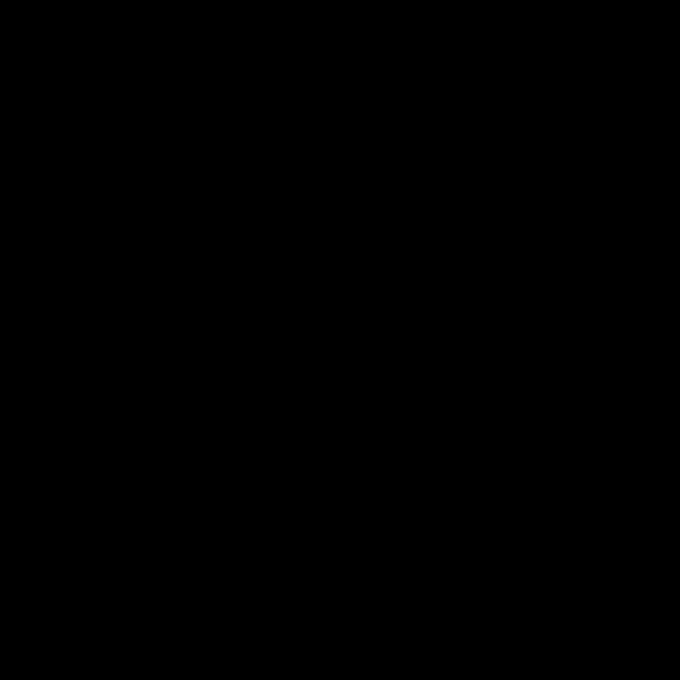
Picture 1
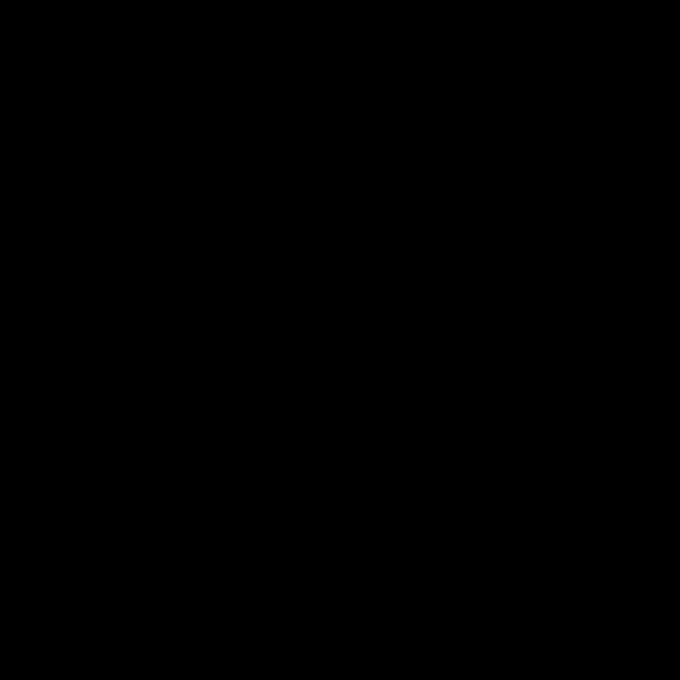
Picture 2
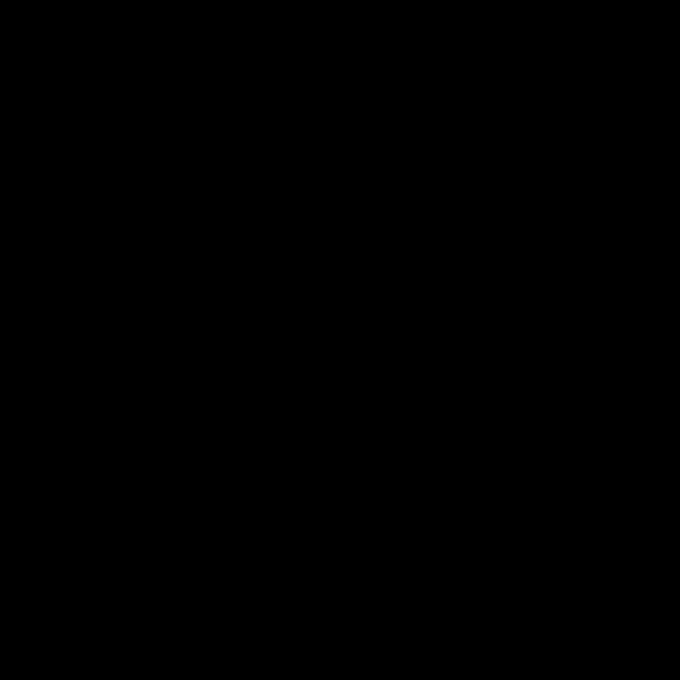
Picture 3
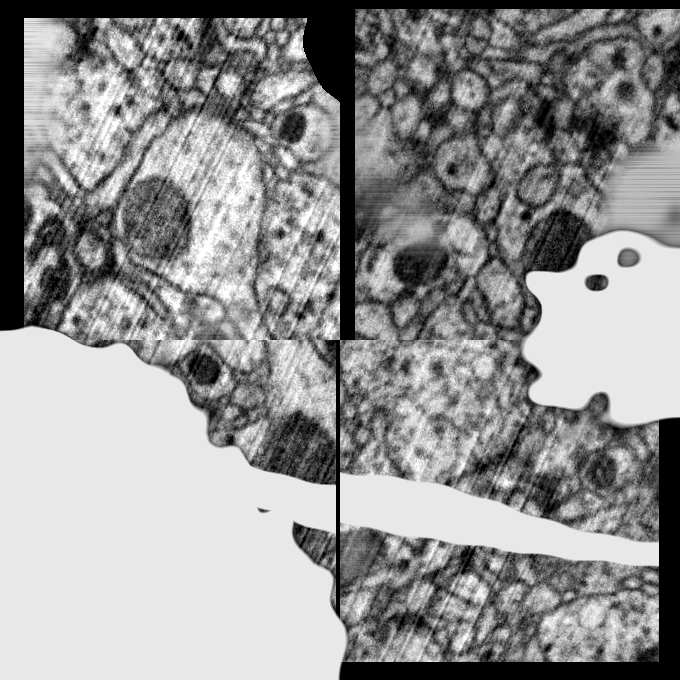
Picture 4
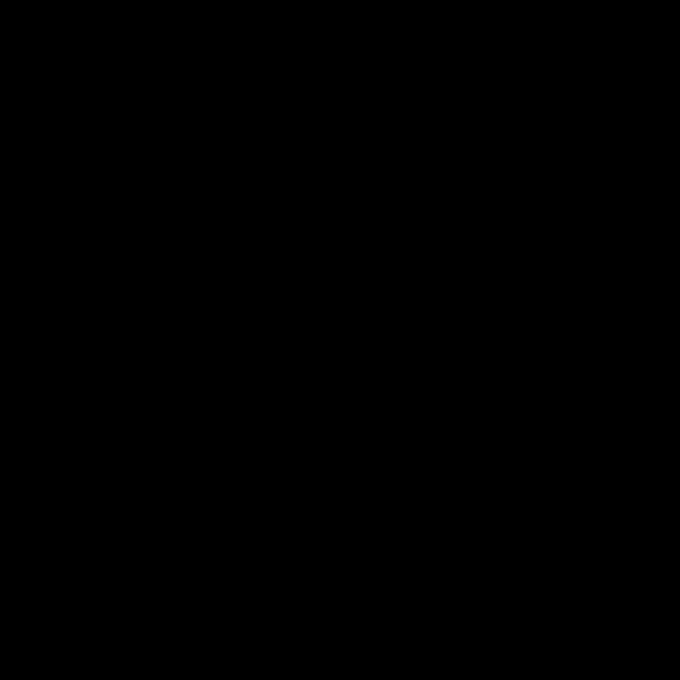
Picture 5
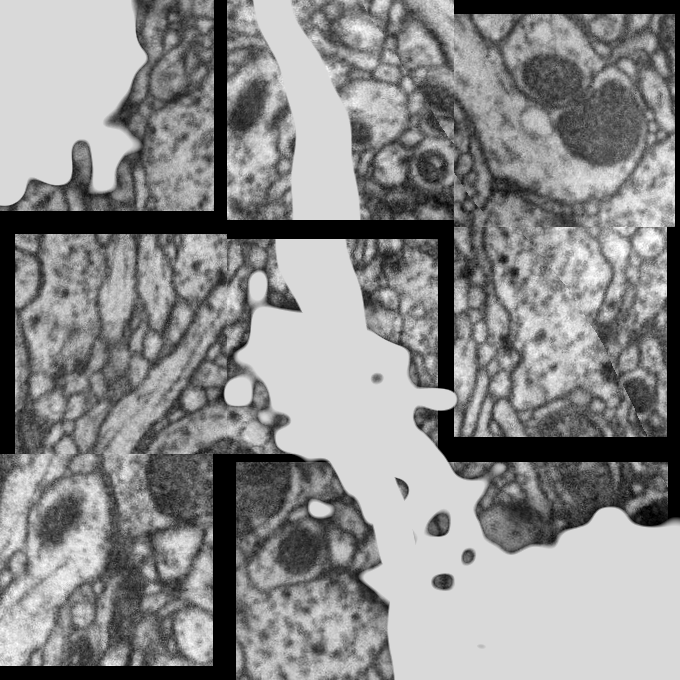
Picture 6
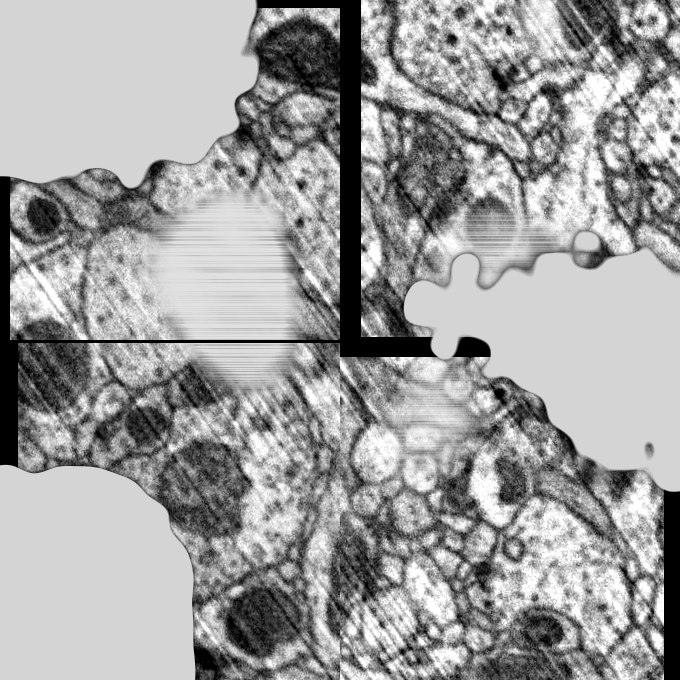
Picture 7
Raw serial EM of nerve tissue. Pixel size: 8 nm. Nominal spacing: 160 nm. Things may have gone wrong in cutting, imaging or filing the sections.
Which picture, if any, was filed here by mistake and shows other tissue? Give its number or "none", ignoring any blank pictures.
6

